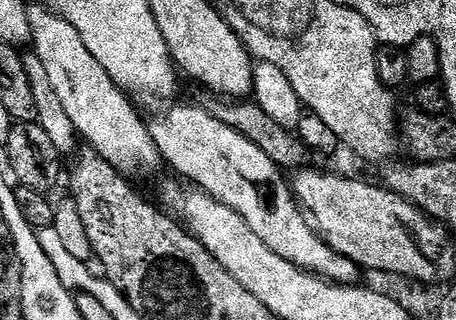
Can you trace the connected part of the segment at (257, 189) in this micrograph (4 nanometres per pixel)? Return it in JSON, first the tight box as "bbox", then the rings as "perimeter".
{"bbox":[148,105,361,285],"perimeter":[[[200,105],[172,107],[154,116],[148,123],[148,132],[165,164],[169,163],[182,178],[192,182],[189,184],[205,191],[214,201],[234,209],[278,257],[286,257],[294,266],[327,279],[329,283],[356,285],[361,282],[361,268],[342,257],[342,253],[334,253],[334,249],[320,239],[307,215],[300,210],[285,172],[270,161],[254,141],[242,137],[242,133],[234,133],[230,125],[222,125],[218,117],[210,117]]]}

